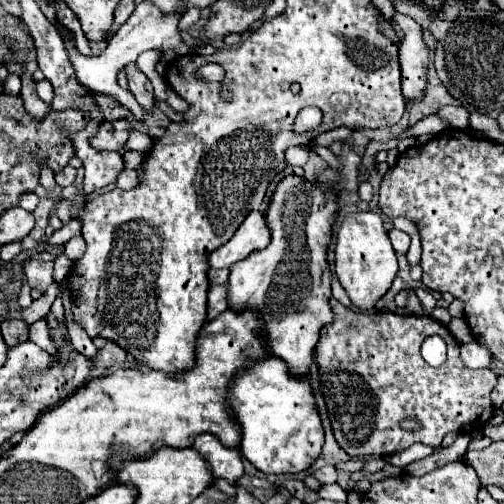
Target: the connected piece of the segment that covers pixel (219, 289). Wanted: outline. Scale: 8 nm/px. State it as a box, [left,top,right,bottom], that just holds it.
[208,286,226,320]

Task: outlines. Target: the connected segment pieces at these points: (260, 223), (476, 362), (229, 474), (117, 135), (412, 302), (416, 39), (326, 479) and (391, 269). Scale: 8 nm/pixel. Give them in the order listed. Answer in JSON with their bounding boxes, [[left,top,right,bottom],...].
[[208,212,270,268],[460,340,492,368],[192,434,244,484],[90,120,132,150],[406,288,424,314],[394,14,428,100],[312,466,338,484],[336,212,398,310]]

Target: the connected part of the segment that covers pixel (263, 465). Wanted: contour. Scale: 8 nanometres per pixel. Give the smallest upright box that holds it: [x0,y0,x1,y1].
[228,356,324,474]

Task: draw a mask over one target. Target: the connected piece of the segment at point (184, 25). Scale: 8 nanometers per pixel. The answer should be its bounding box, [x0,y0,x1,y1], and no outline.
[178,8,200,31]

